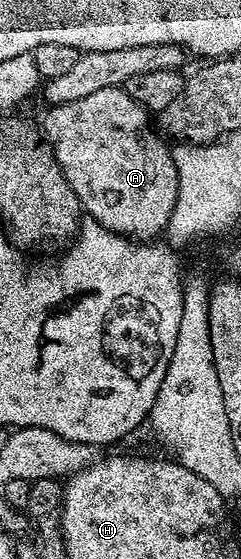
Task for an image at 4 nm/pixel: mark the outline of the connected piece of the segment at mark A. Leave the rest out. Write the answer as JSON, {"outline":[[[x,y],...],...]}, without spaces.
{"outline":[[[113,86],[100,88],[100,92],[84,96],[84,100],[50,106],[47,111],[44,133],[50,147],[54,149],[54,158],[60,164],[72,192],[76,192],[83,211],[104,228],[124,234],[131,240],[157,239],[165,231],[172,216],[178,181],[170,155],[171,147],[165,146],[158,139],[159,131],[152,125],[152,118],[147,110],[136,104],[136,100],[132,100],[125,88]]]}

